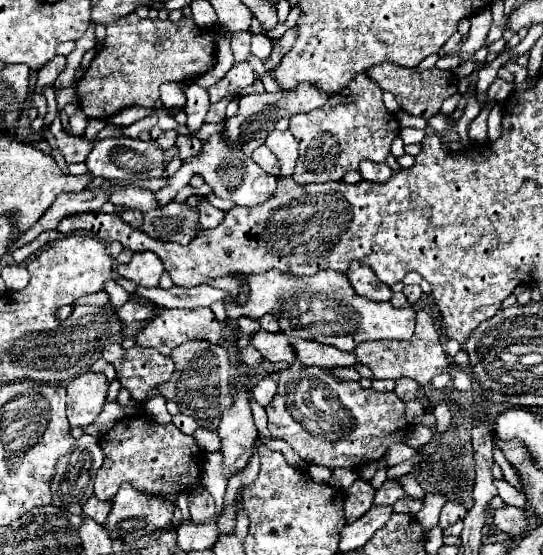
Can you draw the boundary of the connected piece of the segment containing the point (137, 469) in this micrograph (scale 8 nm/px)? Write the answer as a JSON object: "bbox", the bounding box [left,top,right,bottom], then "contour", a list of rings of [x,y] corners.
{"bbox":[94,415,204,505],"contour":[[[144,415],[124,417],[100,437],[100,447],[106,455],[94,479],[94,493],[100,501],[112,501],[124,481],[142,493],[162,497],[170,505],[176,505],[178,495],[186,495],[190,501],[200,489],[204,451],[194,437],[182,433],[174,423],[160,425]]]}

